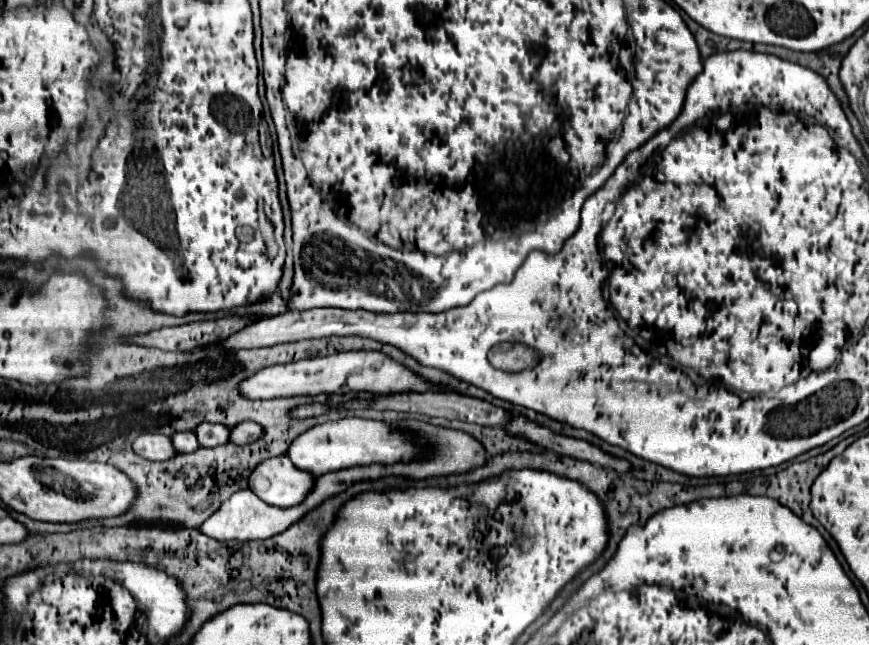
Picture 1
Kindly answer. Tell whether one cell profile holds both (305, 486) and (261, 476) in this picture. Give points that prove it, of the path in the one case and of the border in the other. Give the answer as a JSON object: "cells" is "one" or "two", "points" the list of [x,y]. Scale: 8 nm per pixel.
{"cells":"one","points":[[295,478]]}

